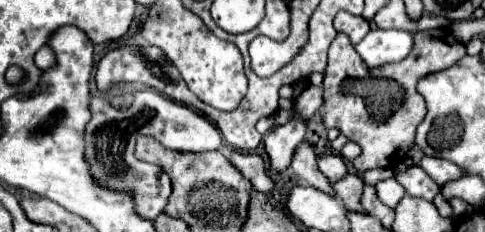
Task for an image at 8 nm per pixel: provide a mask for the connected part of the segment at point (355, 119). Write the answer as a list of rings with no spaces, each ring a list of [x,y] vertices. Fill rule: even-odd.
[[[430,29],[414,35],[414,49],[404,61],[368,69],[348,37],[344,37],[344,33],[336,35],[328,51],[328,67],[324,73],[324,123],[326,127],[340,129],[342,135],[360,145],[362,153],[352,161],[356,171],[364,173],[374,167],[396,167],[404,161],[414,143],[416,127],[426,117],[426,103],[416,91],[416,83],[428,73],[448,69],[464,55],[466,47],[456,41],[448,29]],[[382,79],[392,81],[394,89],[382,89]]]

